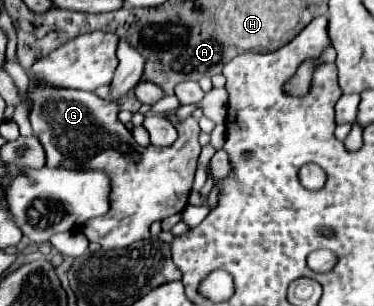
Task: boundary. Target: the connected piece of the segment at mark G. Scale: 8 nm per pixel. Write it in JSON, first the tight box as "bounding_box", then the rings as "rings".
{"bounding_box":[30,88,200,250],"rings":[[[32,88],[32,112],[30,122],[34,134],[40,138],[46,150],[46,166],[64,166],[68,170],[104,170],[112,180],[112,194],[110,194],[110,210],[108,214],[88,220],[82,226],[84,236],[90,242],[102,246],[102,250],[116,250],[126,248],[134,242],[146,240],[150,236],[150,224],[156,220],[164,220],[172,214],[182,212],[188,206],[188,194],[192,190],[192,180],[196,172],[196,160],[200,154],[198,142],[198,122],[194,118],[186,118],[180,122],[176,118],[176,110],[168,113],[168,120],[177,128],[178,138],[172,146],[140,146],[130,130],[118,120],[118,104],[106,102],[98,98],[94,92],[84,90],[62,90],[62,88]]]}

